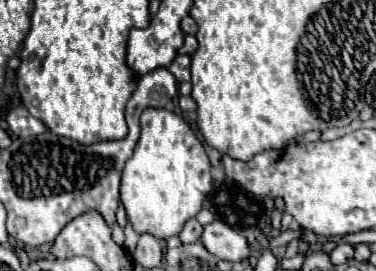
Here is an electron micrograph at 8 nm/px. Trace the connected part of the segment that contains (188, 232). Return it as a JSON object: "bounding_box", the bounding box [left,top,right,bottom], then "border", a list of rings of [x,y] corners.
{"bounding_box":[179,219,203,243],"border":[[[189,219],[189,221],[185,223],[185,227],[183,227],[183,231],[179,233],[179,237],[181,237],[183,243],[195,243],[195,241],[199,241],[199,235],[201,235],[201,233],[203,233],[201,223],[199,223],[197,219]]]}

